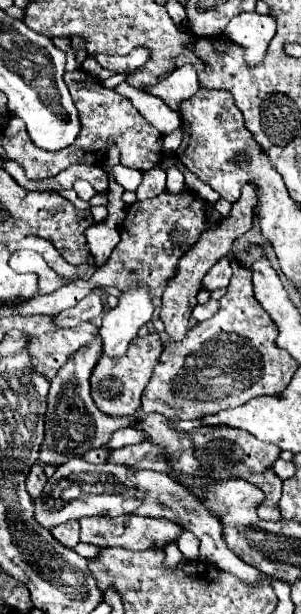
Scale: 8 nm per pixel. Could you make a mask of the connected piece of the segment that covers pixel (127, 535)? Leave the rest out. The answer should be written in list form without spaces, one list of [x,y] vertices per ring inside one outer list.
[[[135,514],[117,516],[117,518],[81,518],[81,542],[95,544],[99,548],[103,546],[123,546],[127,550],[147,550],[151,546],[163,548],[169,540],[177,540],[181,528],[163,518],[141,518]]]

